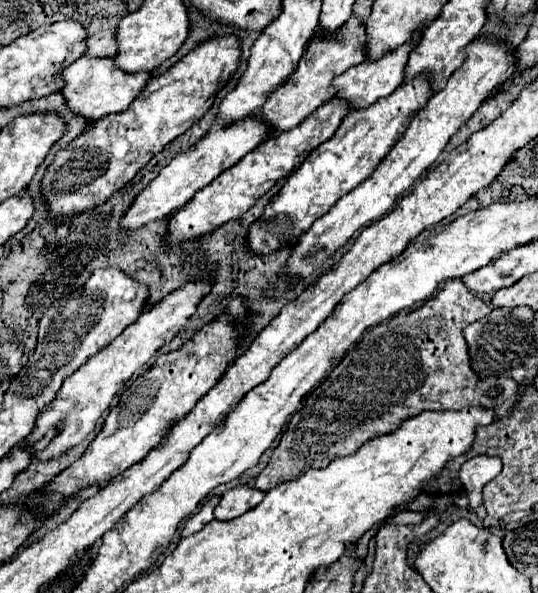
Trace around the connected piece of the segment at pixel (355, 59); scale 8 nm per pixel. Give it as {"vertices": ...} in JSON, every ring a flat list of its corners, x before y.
{"vertices":[[350,16,350,20,346,20,338,32,320,32,320,28,316,28,310,44,306,46,306,52,302,54,302,60,298,62,298,68,292,72,290,80,280,84,278,90,266,100,258,116,264,118,274,128,274,132,298,126,318,106,334,98,330,96,330,92,334,92,334,88,330,88,334,76,360,64,362,60,366,60,366,26,362,18]]}

